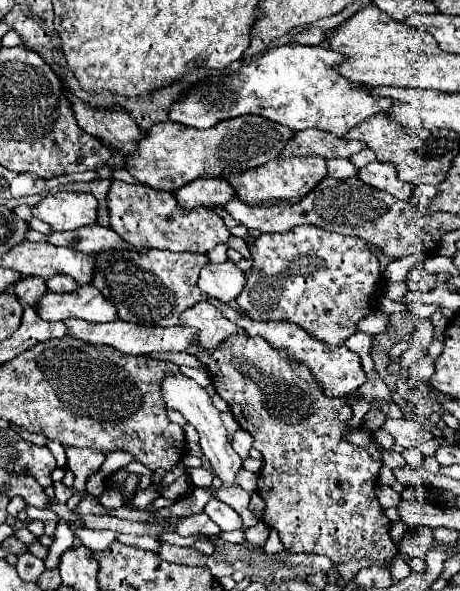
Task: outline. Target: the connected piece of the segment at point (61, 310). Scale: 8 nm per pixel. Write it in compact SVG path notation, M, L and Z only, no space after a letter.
M79 286L69 294L57 294L47 290L35 304L35 310L47 322L65 318L83 318L89 322L117 320L113 304L109 304L93 286Z

